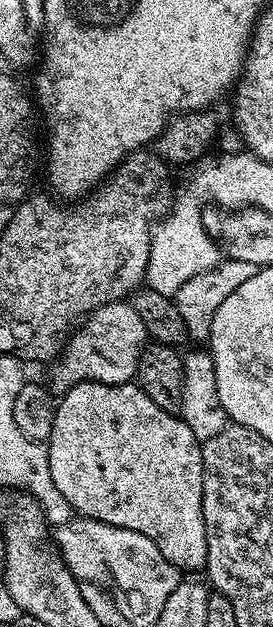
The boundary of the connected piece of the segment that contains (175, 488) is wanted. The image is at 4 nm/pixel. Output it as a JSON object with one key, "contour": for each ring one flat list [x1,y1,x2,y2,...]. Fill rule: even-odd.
{"contour":[[85,380,76,384,74,388,68,388,56,401,55,426,51,426,51,438,47,441,49,449,49,461,51,462,51,478,55,481,55,487,59,494,71,502,74,513,82,517,98,520,111,526,119,526,123,530,135,530,135,534,147,534,159,550,163,550,163,558,167,558,174,566,193,574,193,571,204,569,207,562,207,534,203,526,203,458,201,457,202,441,191,434,191,426,181,419,180,415,163,410,147,398,140,386,130,382,127,384,100,384,94,380]]}

